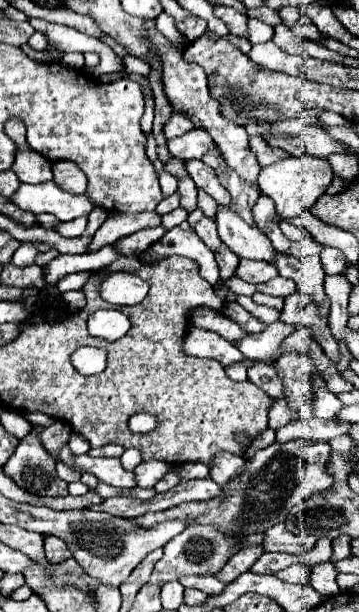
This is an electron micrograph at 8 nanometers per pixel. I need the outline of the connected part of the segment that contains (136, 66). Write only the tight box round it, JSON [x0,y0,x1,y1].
[124,55,148,77]

